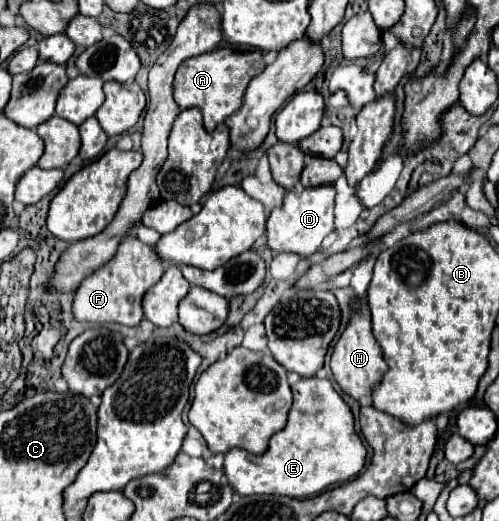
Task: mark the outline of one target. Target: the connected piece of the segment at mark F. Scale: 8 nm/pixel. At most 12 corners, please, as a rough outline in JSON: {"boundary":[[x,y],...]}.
{"boundary":[[122,240],[78,286],[74,318],[138,326],[142,296],[164,266],[152,246]]}

